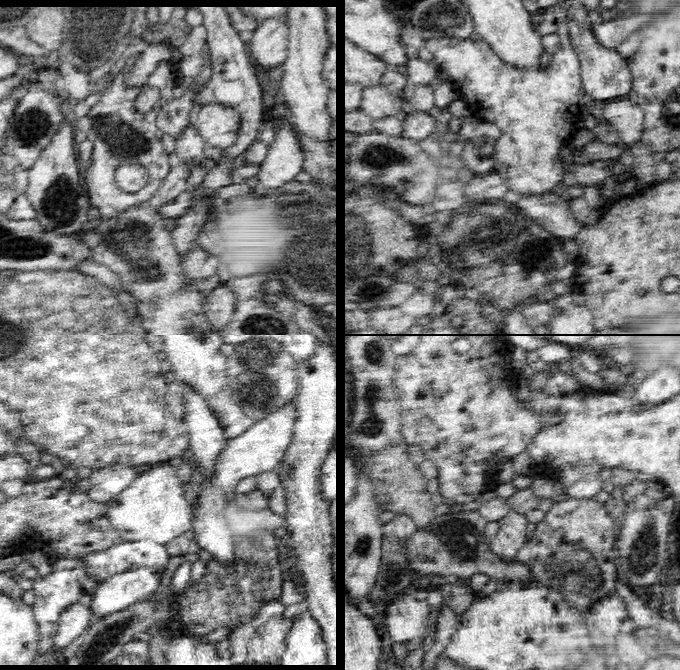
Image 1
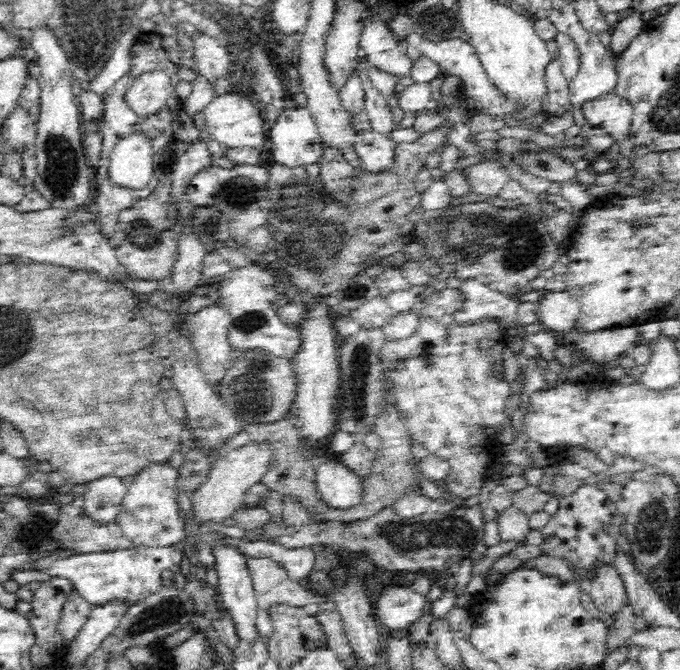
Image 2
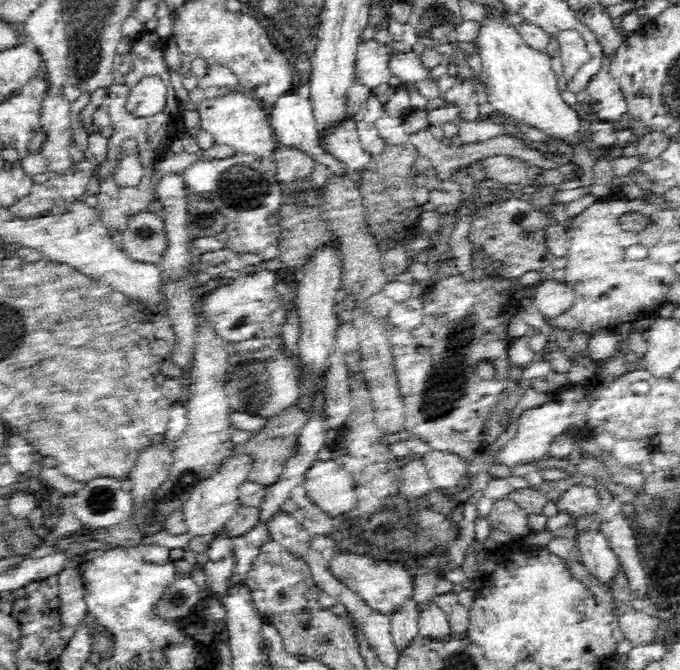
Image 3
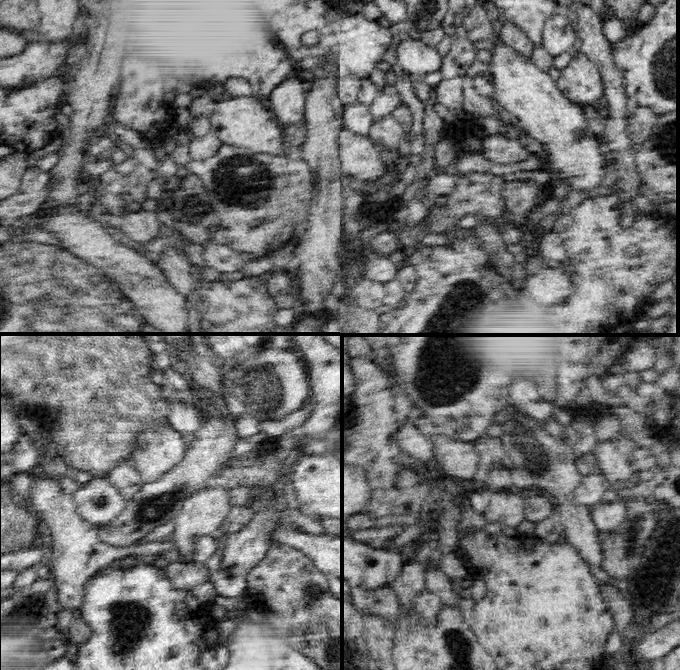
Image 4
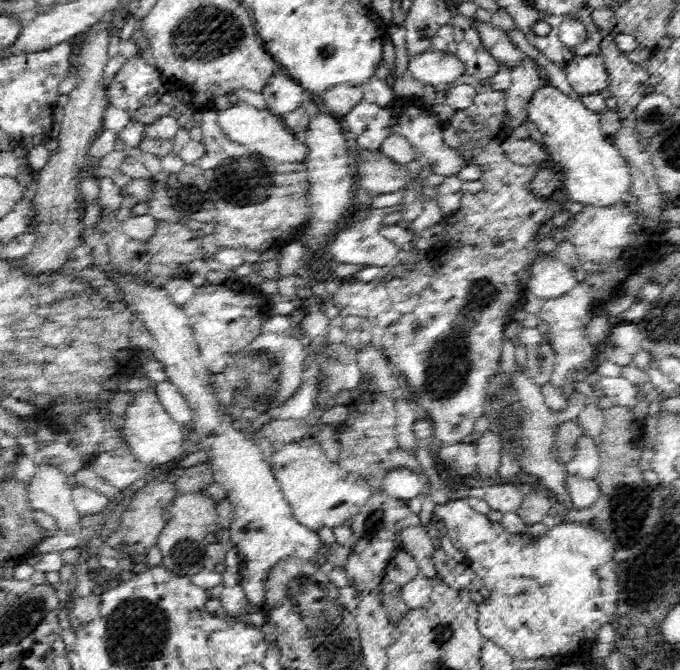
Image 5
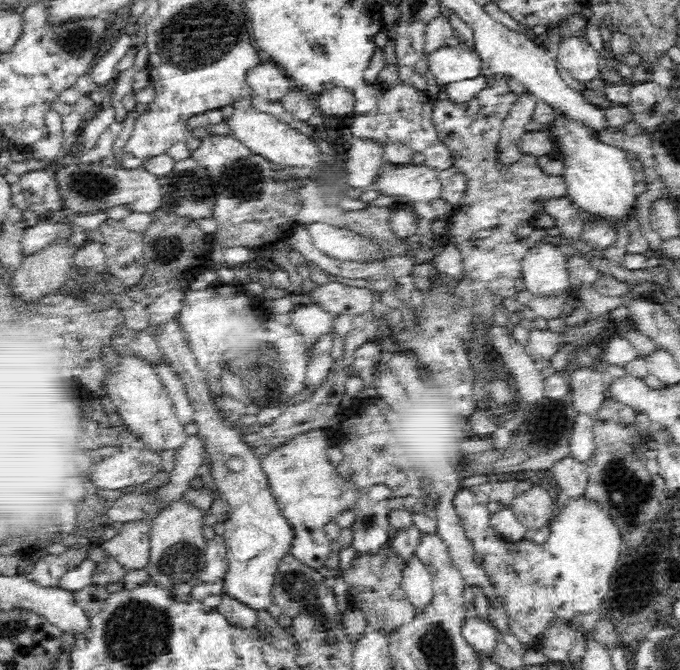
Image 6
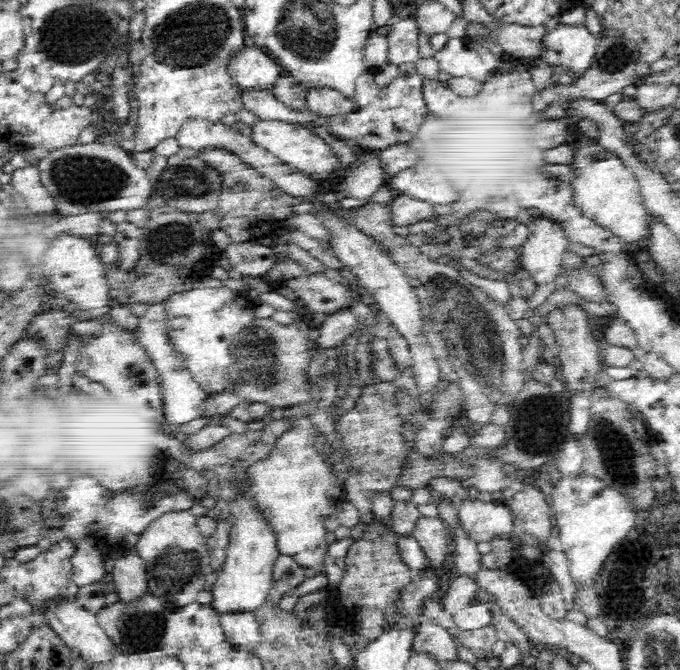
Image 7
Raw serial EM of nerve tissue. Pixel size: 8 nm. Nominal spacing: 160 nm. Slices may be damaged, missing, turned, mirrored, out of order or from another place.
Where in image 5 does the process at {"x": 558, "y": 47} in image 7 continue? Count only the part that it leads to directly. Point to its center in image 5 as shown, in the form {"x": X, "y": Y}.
{"x": 587, "y": 75}

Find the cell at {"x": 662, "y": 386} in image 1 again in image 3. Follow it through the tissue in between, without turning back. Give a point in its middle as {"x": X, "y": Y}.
{"x": 670, "y": 343}

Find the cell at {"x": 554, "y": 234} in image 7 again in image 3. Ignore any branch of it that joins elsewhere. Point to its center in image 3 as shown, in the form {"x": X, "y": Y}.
{"x": 553, "y": 299}

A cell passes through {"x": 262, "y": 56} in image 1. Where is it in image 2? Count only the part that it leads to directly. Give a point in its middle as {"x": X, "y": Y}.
{"x": 290, "y": 14}

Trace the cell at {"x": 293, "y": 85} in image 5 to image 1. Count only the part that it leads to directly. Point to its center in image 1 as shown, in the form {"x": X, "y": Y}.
{"x": 286, "y": 158}

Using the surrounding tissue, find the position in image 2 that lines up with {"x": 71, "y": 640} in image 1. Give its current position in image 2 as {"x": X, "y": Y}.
{"x": 77, "y": 654}

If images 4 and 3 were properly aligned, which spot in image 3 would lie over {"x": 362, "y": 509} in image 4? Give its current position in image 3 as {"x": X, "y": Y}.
{"x": 357, "y": 513}

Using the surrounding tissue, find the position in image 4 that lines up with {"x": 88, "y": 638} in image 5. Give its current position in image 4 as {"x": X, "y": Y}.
{"x": 79, "y": 643}

